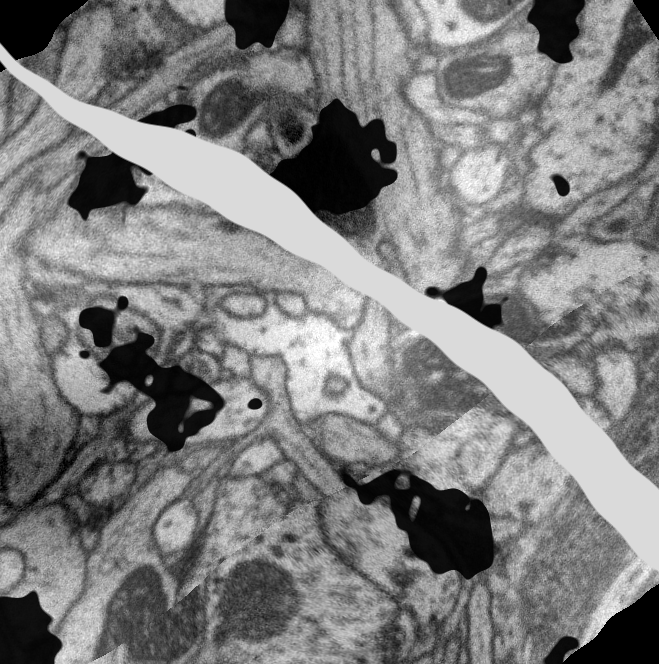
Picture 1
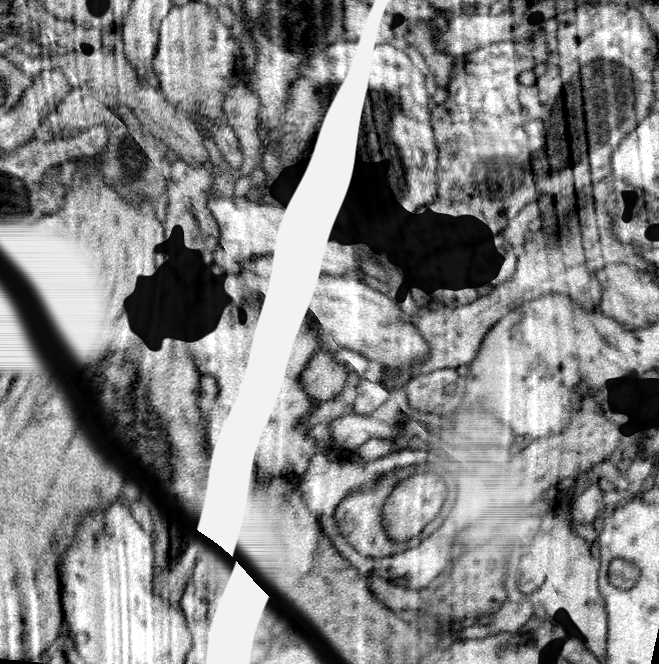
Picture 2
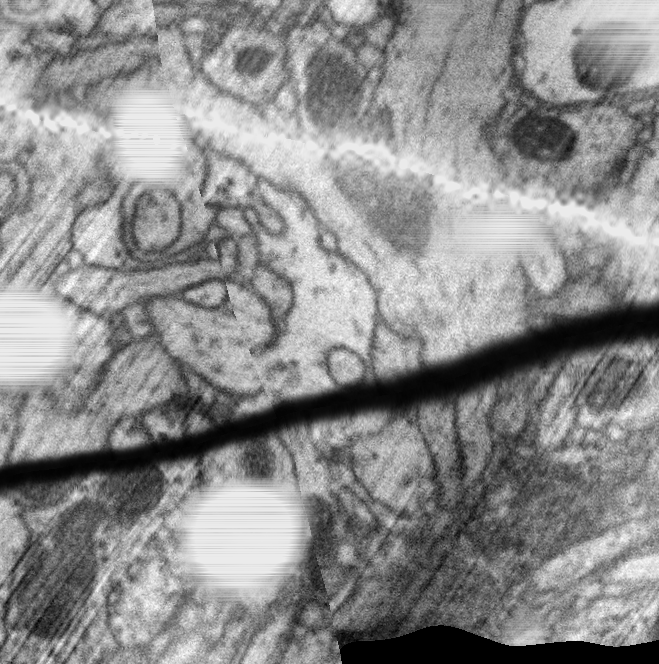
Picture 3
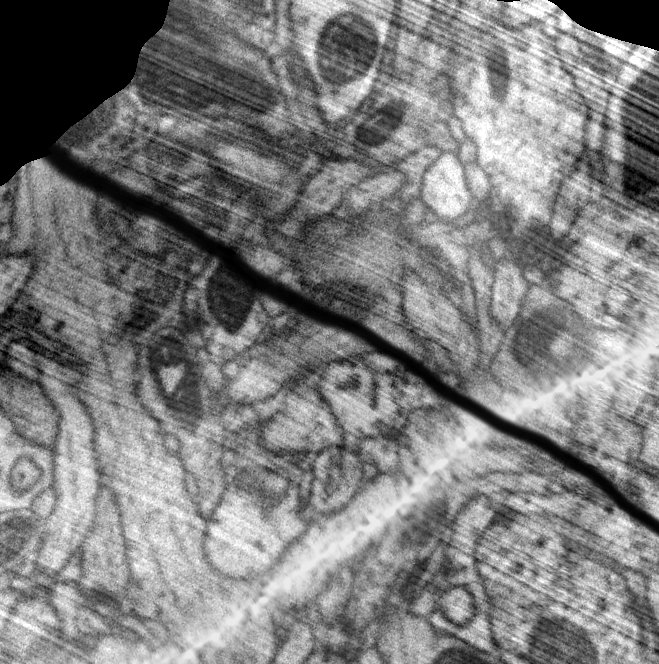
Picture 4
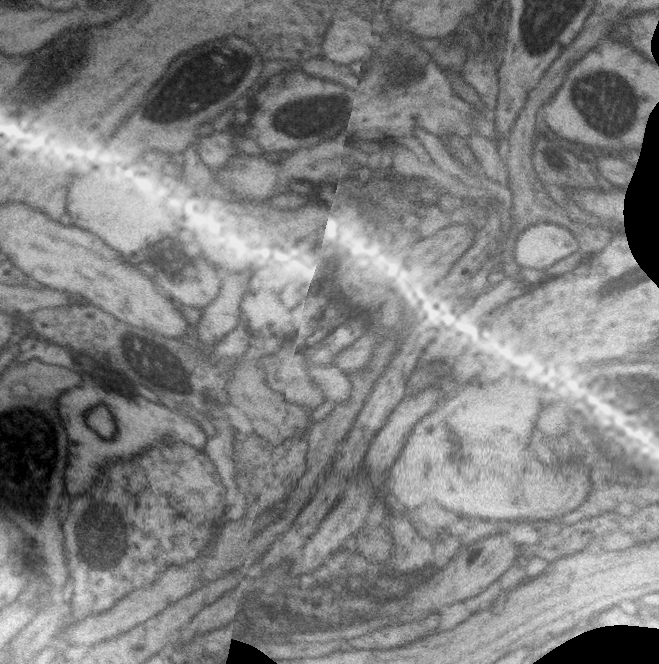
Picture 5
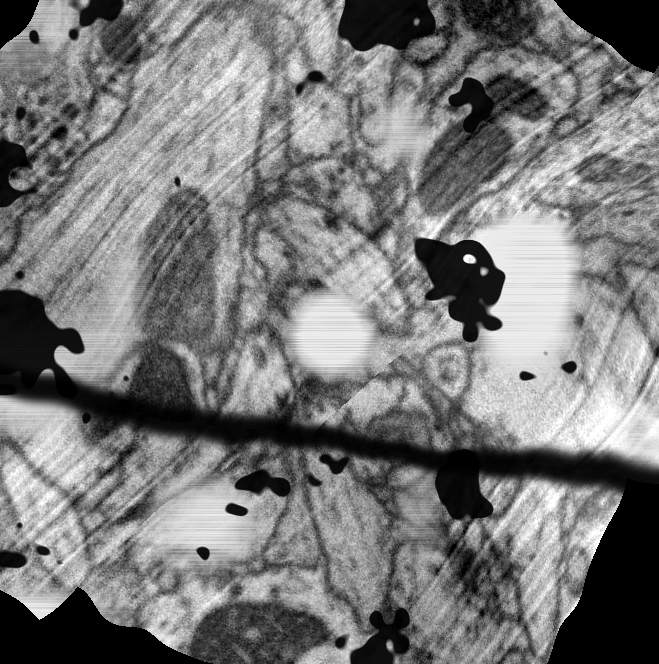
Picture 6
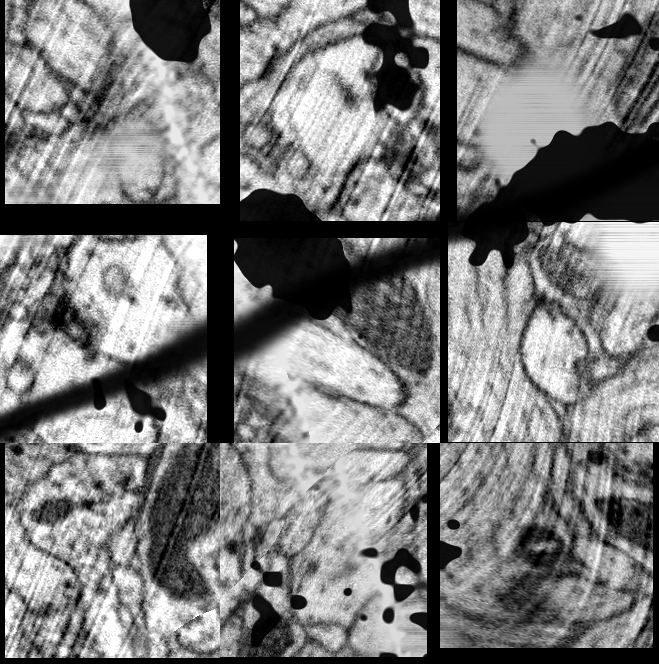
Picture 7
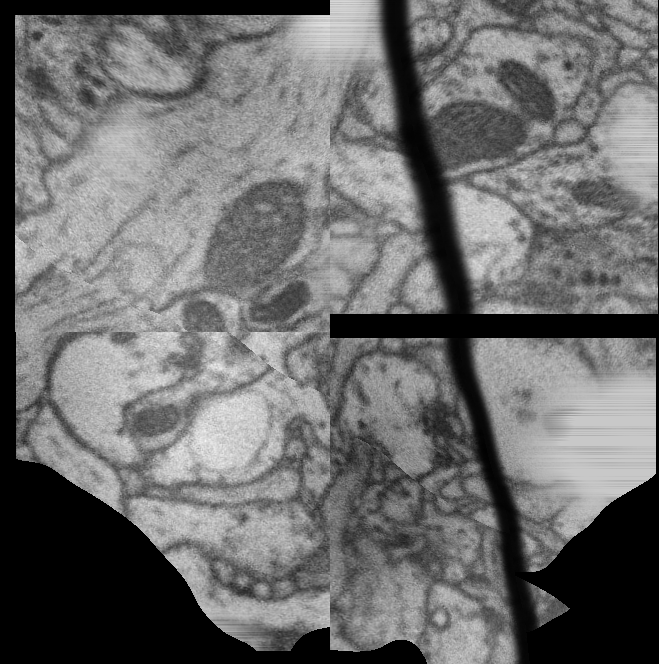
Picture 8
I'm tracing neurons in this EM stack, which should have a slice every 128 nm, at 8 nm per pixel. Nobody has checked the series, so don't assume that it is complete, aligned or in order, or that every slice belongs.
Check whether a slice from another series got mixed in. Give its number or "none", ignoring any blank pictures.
none

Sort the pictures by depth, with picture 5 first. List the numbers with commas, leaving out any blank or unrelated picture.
5, 4, 1, 3, 2, 6, 8, 7

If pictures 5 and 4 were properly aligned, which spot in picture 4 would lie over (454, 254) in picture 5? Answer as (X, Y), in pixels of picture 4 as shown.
(422, 269)

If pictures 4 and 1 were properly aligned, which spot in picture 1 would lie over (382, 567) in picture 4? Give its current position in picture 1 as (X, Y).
(159, 469)

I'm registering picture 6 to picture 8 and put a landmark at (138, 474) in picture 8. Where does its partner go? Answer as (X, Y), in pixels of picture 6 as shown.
(85, 494)

